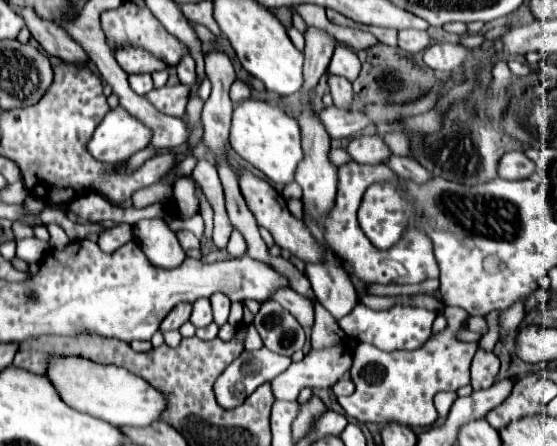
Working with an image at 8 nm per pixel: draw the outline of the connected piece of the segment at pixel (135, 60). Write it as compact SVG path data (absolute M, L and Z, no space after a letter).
M126 46L124 50L116 50L114 52L120 68L128 74L144 74L144 72L156 72L156 70L164 70L166 66L162 62L156 62L156 58L152 58L152 54L144 54L144 50L136 50L132 46Z

